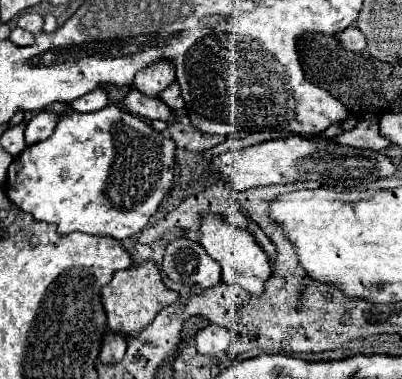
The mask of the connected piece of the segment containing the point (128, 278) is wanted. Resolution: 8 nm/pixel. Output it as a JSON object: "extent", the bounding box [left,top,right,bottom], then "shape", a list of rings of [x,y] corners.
{"extent":[101,261,179,337],"shape":[[[147,261],[143,265],[133,265],[123,271],[115,271],[113,279],[101,291],[101,301],[107,313],[109,329],[123,337],[139,335],[155,319],[155,315],[163,311],[163,307],[173,305],[177,299],[179,295],[165,287],[161,271],[153,261]]]}

